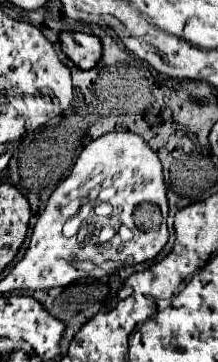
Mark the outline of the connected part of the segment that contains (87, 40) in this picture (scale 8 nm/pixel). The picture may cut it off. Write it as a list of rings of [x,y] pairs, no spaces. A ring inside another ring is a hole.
[[[63,32],[61,36],[63,52],[83,70],[91,70],[103,56],[103,44],[97,36],[83,32]]]

